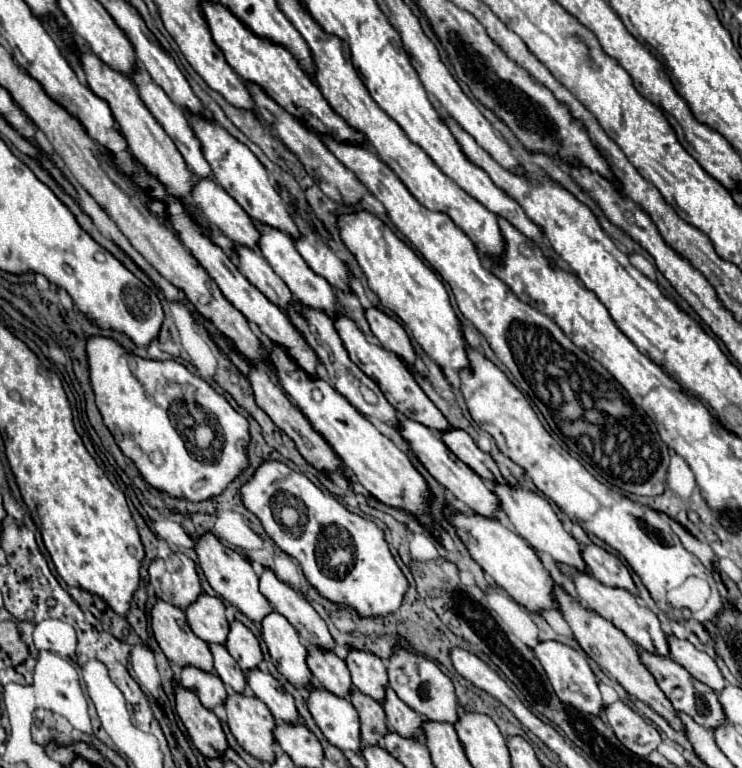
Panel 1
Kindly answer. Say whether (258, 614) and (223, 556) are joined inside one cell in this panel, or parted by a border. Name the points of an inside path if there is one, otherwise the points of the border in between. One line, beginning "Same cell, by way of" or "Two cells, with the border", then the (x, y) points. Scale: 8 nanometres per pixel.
Same cell, by way of (242, 584)

